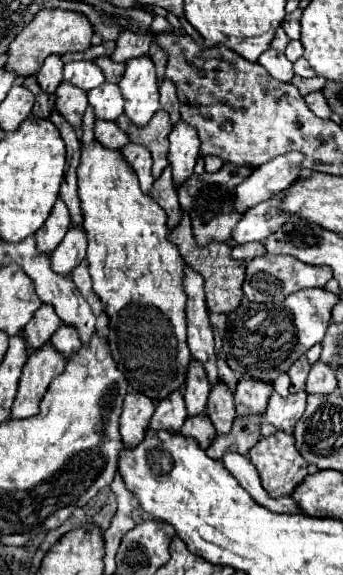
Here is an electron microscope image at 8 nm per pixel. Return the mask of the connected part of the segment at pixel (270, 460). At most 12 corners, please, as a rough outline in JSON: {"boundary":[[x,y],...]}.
{"boundary":[[285,432],[261,438],[249,460],[269,496],[289,496],[307,462]]}

